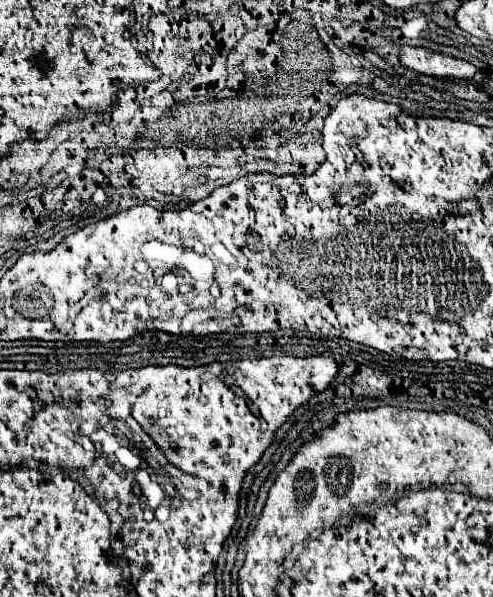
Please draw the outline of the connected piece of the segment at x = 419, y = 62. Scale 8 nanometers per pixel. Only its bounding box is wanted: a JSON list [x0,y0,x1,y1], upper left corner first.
[400,46,476,78]

